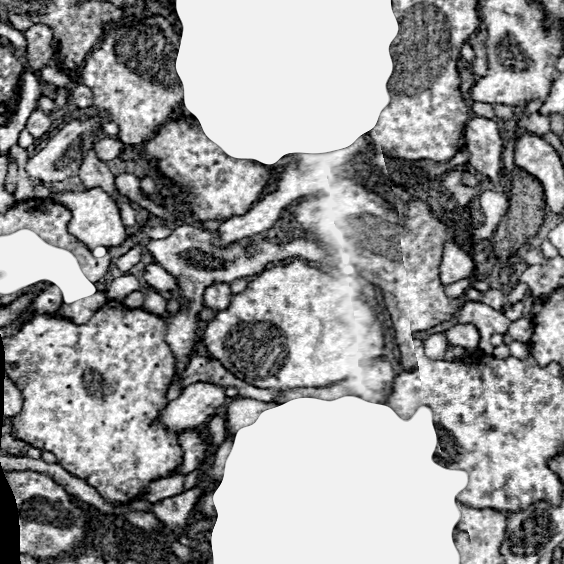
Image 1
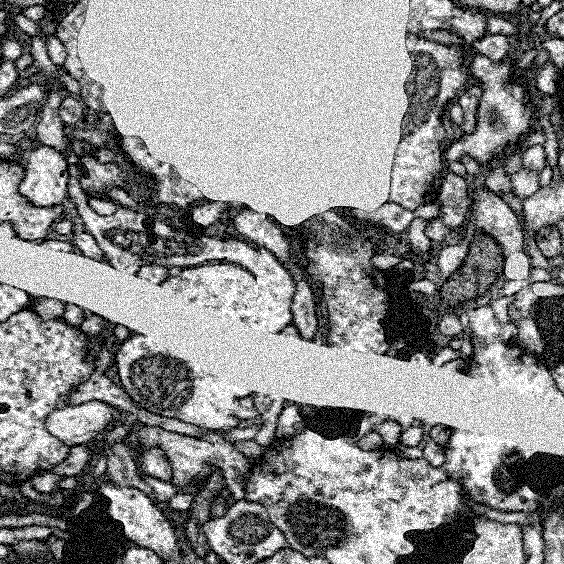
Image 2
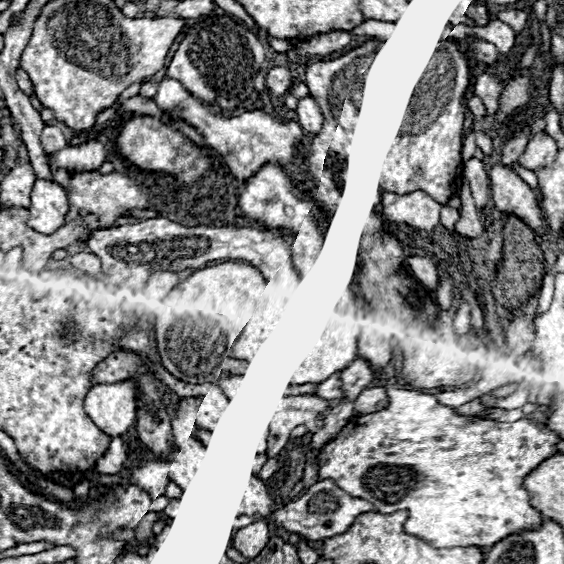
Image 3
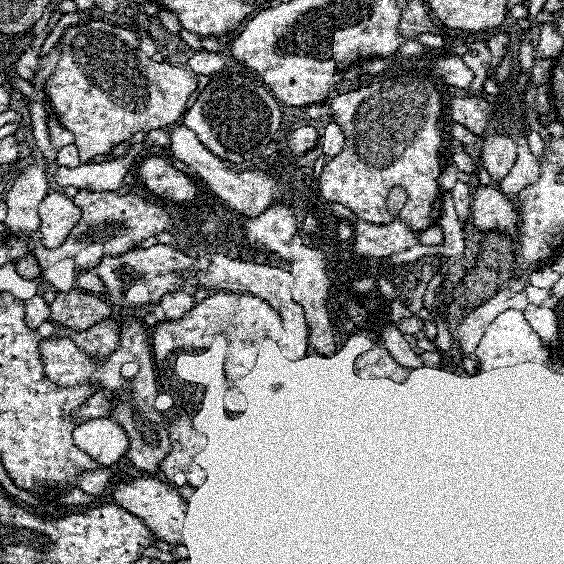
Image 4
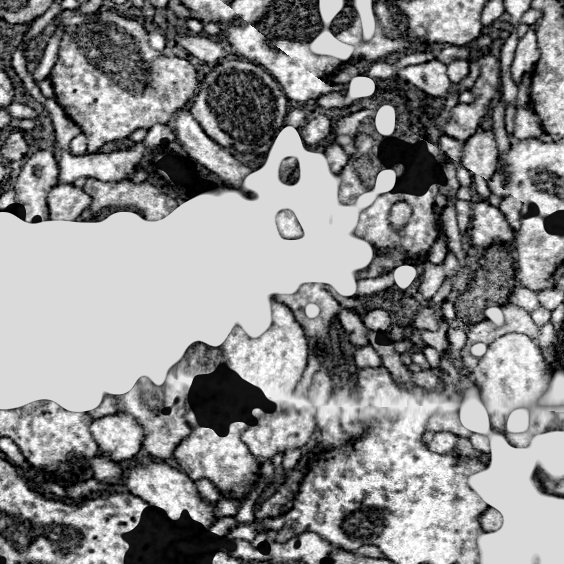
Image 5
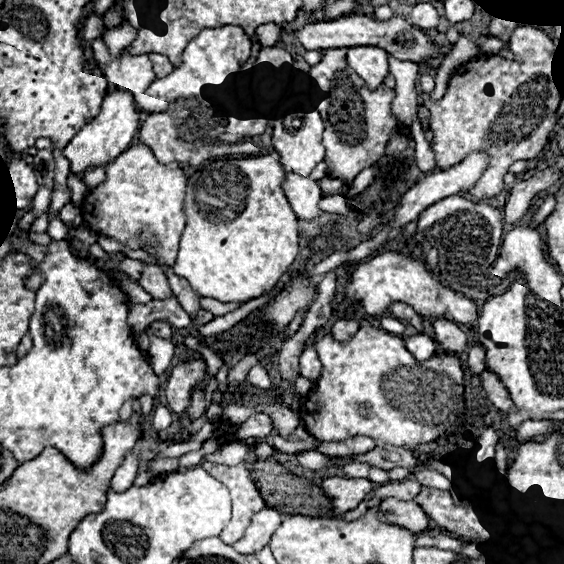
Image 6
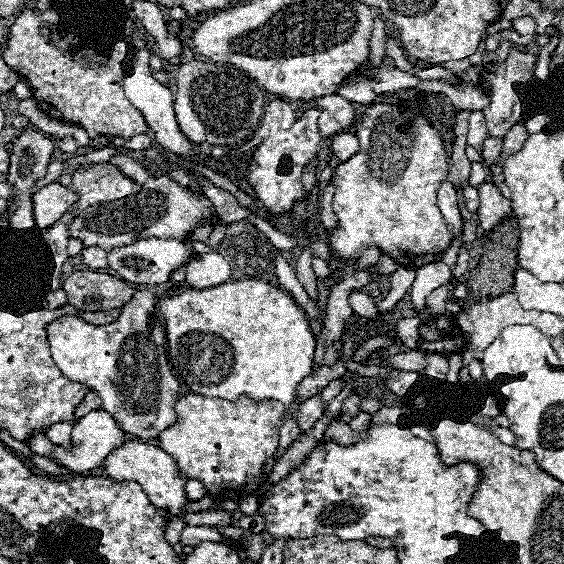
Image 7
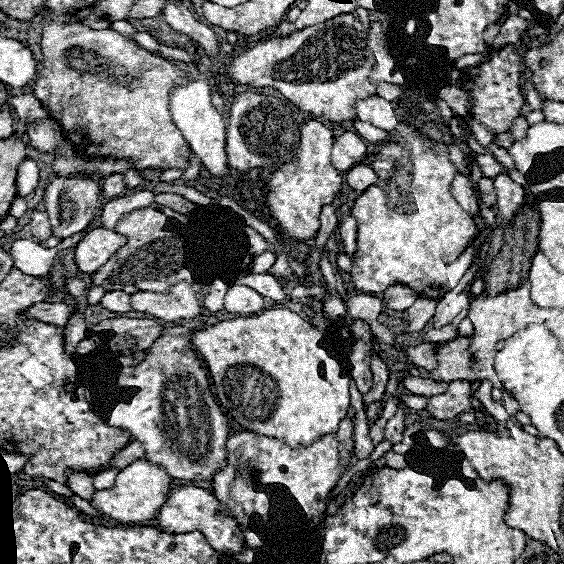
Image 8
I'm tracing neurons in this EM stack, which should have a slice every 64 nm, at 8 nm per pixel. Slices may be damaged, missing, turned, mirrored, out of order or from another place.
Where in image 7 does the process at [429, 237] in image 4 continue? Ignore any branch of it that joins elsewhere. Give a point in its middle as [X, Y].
[448, 194]

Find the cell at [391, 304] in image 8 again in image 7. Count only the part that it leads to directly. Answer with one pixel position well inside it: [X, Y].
[386, 266]

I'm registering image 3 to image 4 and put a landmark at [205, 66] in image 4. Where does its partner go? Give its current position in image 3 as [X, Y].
[187, 7]

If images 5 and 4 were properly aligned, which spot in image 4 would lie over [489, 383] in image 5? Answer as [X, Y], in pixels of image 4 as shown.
[488, 361]

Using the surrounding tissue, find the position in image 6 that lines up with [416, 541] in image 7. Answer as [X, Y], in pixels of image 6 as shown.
[21, 389]

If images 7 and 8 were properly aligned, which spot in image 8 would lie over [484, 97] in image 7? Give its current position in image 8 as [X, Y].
[477, 100]

